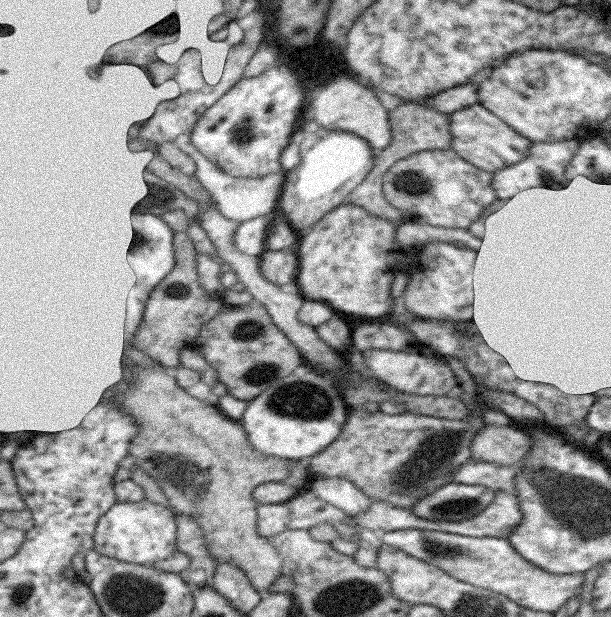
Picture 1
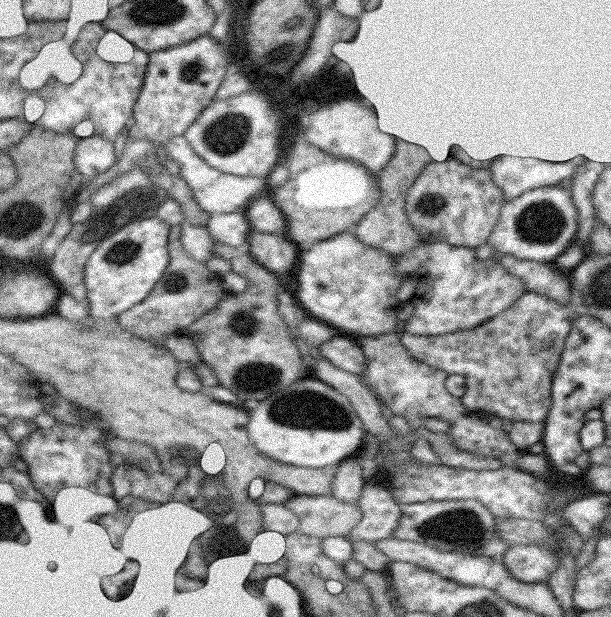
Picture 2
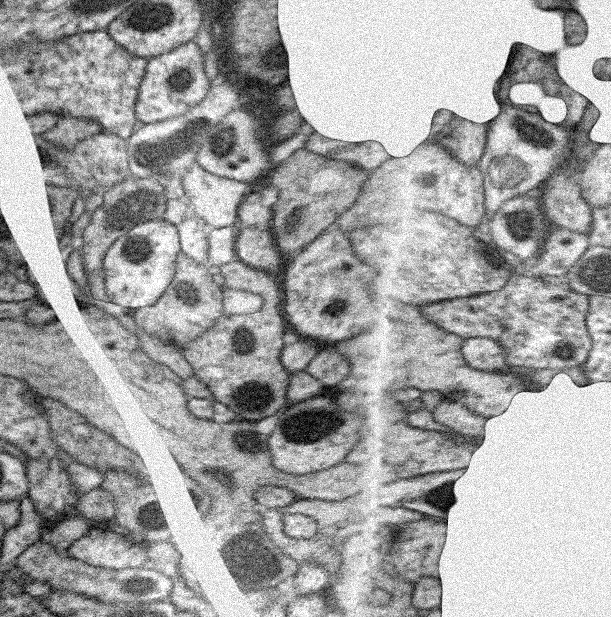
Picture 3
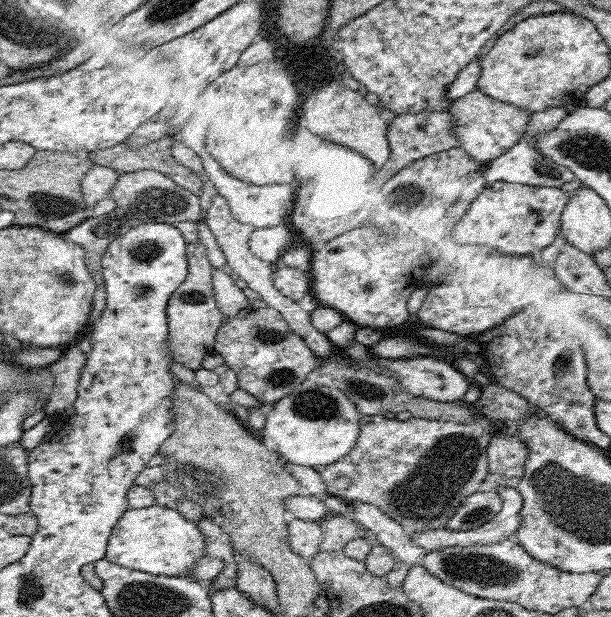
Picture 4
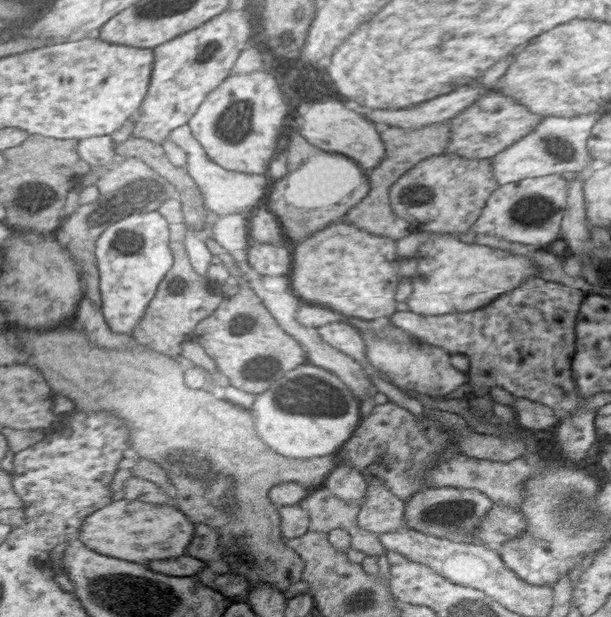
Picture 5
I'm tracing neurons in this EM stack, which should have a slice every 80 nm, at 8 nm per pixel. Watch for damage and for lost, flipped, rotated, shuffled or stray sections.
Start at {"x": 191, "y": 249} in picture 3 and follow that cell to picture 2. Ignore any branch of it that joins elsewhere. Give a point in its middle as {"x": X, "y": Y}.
{"x": 197, "y": 240}

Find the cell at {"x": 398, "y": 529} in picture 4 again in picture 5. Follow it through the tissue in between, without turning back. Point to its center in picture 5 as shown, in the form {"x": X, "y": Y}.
{"x": 346, "y": 482}

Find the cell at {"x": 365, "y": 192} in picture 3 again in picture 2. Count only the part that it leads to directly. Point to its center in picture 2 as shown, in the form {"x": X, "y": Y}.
{"x": 387, "y": 228}

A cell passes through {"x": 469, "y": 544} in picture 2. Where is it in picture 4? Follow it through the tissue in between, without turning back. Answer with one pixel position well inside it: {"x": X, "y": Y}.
{"x": 481, "y": 507}

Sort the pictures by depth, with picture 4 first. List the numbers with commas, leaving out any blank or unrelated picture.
4, 1, 5, 2, 3

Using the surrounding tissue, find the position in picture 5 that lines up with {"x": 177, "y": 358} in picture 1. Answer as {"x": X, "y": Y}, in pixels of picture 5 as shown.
{"x": 184, "y": 353}

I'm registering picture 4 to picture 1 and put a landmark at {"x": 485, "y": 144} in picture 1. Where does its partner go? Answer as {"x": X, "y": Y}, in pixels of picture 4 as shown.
{"x": 475, "y": 133}

